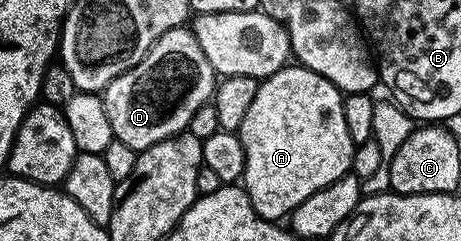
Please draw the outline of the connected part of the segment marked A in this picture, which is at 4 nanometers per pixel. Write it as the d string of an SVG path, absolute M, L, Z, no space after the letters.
M300 63L288 64L260 80L257 96L249 111L245 111L245 119L241 119L238 131L241 147L245 147L245 171L241 184L259 217L278 222L305 203L309 195L321 191L321 187L329 187L329 183L349 172L356 146L351 141L349 127L345 127L343 99L344 94L329 79Z

